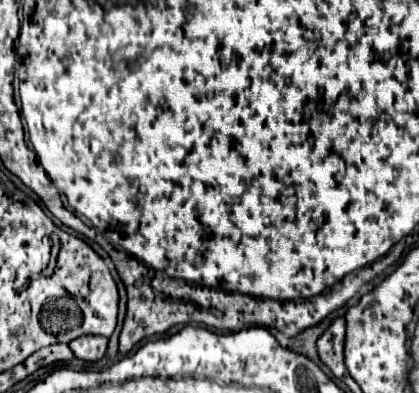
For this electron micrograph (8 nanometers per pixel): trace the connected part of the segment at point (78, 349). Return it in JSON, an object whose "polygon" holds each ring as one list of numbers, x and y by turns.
{"polygon":[[80,335,78,339,70,341,70,349,78,359,84,361,98,361,104,357,108,347,108,339,100,335]]}

